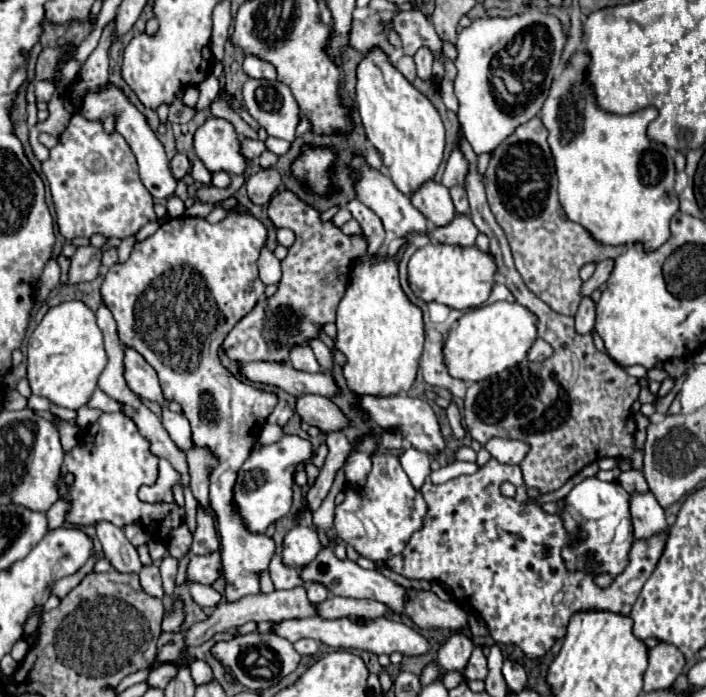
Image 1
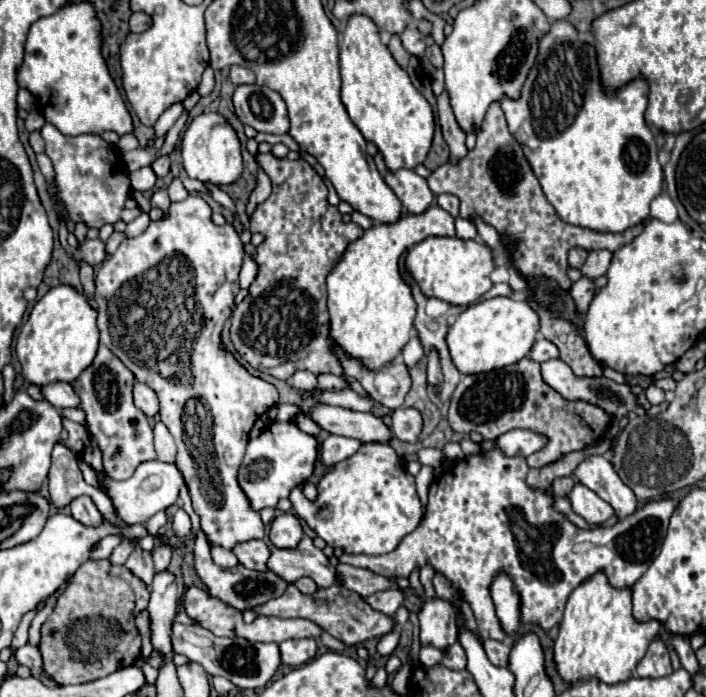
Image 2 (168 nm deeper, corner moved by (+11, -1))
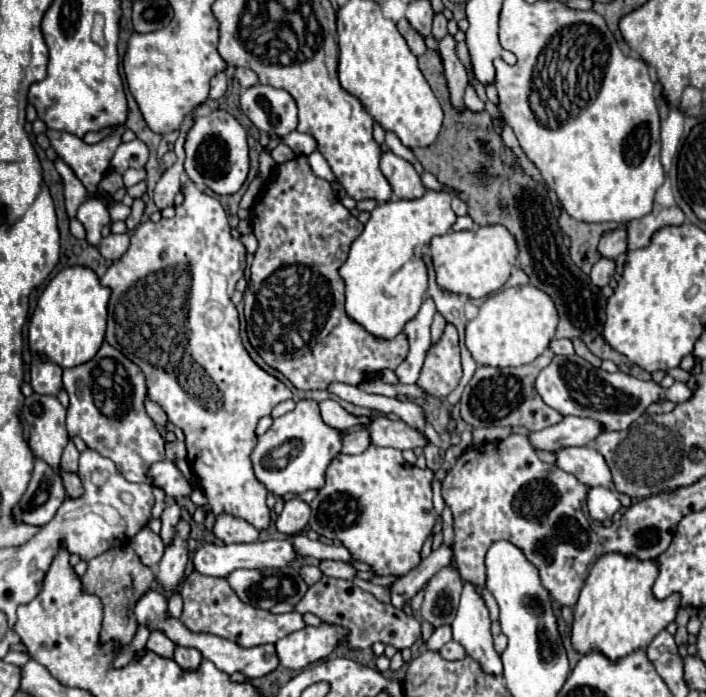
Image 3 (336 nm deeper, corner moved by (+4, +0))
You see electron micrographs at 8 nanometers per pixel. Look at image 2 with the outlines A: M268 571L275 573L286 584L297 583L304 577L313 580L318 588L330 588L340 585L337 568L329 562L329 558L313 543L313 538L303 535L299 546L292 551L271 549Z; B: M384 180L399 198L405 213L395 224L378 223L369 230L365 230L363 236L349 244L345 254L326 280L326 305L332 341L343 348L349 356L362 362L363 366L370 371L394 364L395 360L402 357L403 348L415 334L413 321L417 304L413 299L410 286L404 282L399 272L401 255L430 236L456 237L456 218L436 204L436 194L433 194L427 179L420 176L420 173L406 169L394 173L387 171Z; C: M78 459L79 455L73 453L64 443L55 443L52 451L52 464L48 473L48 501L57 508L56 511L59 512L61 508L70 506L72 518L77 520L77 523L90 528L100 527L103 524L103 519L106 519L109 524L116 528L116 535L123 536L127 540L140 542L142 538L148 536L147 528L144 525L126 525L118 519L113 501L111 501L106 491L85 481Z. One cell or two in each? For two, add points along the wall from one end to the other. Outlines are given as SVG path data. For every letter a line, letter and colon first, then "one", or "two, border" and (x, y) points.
A: one
B: two, border (435, 202), (421, 213), (405, 212)
C: two, border (70, 505), (79, 495), (86, 494), (104, 518)

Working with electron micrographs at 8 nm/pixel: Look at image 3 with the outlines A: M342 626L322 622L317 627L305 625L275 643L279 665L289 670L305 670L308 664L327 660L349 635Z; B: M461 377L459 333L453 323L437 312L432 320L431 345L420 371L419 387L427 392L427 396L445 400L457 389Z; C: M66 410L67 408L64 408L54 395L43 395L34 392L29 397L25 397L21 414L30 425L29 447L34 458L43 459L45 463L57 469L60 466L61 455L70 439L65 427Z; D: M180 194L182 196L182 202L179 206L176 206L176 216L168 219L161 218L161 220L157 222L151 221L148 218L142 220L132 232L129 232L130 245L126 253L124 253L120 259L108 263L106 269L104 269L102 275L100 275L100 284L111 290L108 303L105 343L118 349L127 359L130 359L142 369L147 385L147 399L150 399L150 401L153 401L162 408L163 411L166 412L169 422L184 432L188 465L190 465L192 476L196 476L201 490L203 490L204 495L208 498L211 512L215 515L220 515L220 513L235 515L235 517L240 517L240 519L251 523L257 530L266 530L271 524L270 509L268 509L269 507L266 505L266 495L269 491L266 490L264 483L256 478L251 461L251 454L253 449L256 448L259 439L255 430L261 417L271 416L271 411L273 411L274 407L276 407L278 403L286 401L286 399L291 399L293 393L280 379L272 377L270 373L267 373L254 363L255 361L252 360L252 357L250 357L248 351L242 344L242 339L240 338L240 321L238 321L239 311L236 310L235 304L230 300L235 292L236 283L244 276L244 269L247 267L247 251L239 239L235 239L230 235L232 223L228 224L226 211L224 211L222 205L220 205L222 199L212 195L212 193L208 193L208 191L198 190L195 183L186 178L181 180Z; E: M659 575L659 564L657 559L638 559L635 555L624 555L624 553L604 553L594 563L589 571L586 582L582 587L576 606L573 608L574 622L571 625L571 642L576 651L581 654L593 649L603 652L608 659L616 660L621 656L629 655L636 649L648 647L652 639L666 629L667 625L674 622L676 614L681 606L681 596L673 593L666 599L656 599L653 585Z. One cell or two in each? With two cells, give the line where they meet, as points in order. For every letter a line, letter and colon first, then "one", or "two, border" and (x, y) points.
A: one
B: two, border (446, 321), (439, 338), (435, 342), (431, 342)
C: one
D: one
E: one

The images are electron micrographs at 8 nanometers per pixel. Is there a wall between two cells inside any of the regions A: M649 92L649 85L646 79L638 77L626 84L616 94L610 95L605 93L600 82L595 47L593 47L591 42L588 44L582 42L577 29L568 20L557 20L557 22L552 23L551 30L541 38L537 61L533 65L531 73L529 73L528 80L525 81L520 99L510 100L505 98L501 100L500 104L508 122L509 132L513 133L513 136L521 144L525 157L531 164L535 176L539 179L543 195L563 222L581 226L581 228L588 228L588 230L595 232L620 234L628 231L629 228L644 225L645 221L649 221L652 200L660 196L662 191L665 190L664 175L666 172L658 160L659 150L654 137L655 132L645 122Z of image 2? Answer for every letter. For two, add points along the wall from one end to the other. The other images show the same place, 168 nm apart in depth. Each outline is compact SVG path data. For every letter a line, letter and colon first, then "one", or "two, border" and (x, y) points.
A: one

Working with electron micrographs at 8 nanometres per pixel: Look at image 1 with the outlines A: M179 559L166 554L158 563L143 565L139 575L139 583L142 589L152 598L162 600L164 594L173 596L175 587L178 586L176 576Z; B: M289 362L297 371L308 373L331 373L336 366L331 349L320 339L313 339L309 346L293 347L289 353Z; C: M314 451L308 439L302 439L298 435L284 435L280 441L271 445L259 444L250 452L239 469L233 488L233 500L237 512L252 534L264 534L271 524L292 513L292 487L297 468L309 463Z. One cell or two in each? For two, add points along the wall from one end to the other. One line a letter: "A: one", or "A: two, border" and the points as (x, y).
A: two, border (158, 563), (162, 588), (165, 593)
B: two, border (309, 346), (315, 359), (321, 371)
C: one

